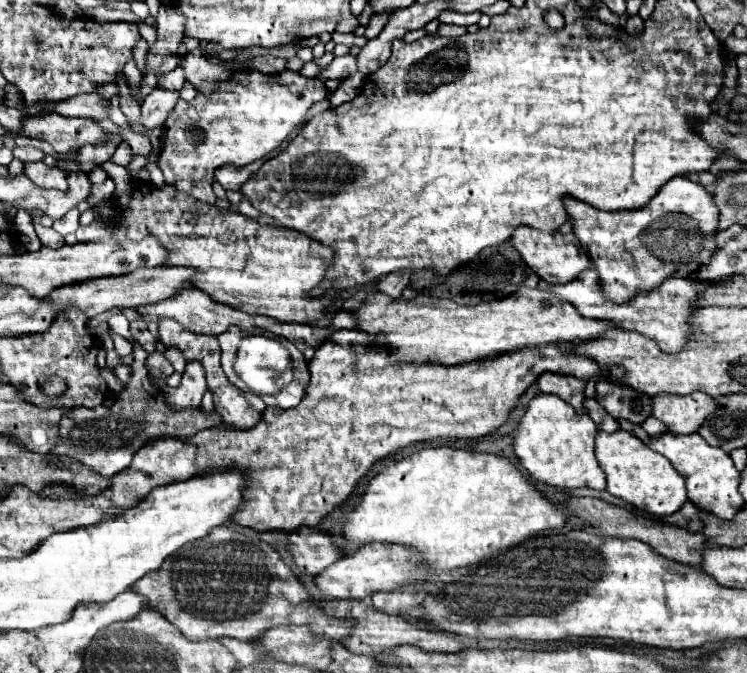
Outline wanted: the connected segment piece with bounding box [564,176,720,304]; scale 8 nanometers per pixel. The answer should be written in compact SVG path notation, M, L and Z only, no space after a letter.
M674 176L648 206L632 212L602 212L572 196L564 204L574 222L576 238L598 270L602 290L616 304L658 288L670 276L684 278L698 272L716 250L720 212L714 196L686 176Z

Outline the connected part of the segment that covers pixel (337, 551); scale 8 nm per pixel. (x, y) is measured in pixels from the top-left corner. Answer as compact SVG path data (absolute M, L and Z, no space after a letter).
M300 526L298 530L290 532L288 548L294 556L296 566L302 572L308 572L314 576L344 556L342 548L334 544L328 532L318 532L306 526Z

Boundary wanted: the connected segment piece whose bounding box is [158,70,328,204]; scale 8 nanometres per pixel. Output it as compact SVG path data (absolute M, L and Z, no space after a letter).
M258 70L252 72L240 72L228 84L224 84L220 90L212 94L198 94L190 104L180 100L172 114L166 120L166 132L164 132L164 150L158 156L158 166L164 172L164 180L168 186L174 186L180 192L190 194L192 198L214 204L216 196L210 188L214 170L224 164L236 164L246 166L252 164L270 152L274 152L292 132L300 130L304 124L304 114L312 108L312 104L324 100L328 96L328 90L322 80L318 78L306 78L300 72L286 70L280 74L262 74Z

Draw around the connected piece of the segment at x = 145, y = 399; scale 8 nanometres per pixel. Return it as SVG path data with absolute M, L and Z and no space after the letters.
M131 342L134 346L134 364L132 364L132 374L130 374L130 382L126 384L128 388L120 394L120 398L112 404L112 408L108 406L96 406L96 408L74 408L72 412L68 412L62 422L60 422L60 442L54 446L54 450L50 450L52 456L60 458L64 464L72 460L80 460L82 464L90 466L92 470L100 472L102 476L114 476L118 472L122 472L130 462L132 462L132 456L138 448L142 448L146 442L154 440L154 438L160 438L160 436L170 436L170 438L188 438L204 428L212 428L216 424L220 424L220 414L216 410L212 412L204 412L202 408L184 408L184 410L172 410L168 408L168 402L164 398L164 392L158 384L154 384L154 380L150 380L148 376L148 370L144 366L146 358L148 358L148 352L138 344L138 342Z

